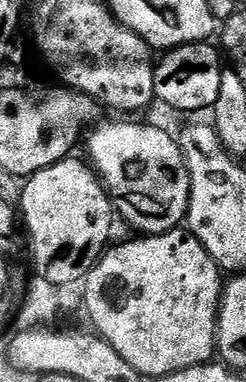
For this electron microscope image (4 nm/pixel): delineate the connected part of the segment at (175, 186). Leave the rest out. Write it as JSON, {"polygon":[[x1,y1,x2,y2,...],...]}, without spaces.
{"polygon":[[103,124,87,137,87,159,103,180,119,219,148,236,181,227,192,202,192,175,179,139,152,124]]}

